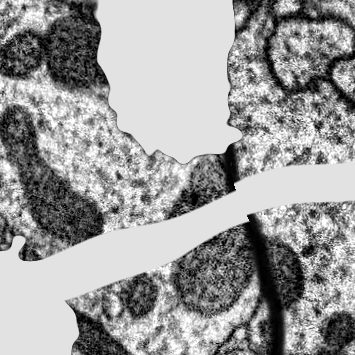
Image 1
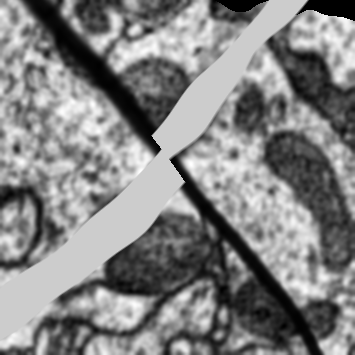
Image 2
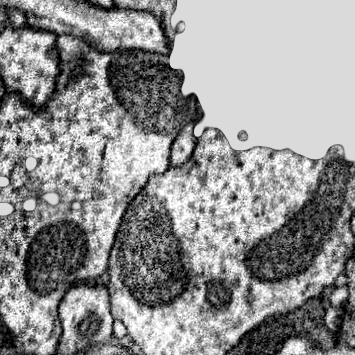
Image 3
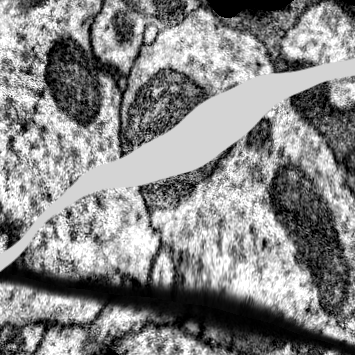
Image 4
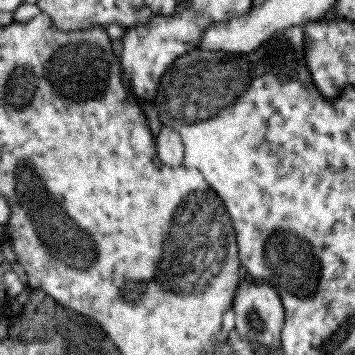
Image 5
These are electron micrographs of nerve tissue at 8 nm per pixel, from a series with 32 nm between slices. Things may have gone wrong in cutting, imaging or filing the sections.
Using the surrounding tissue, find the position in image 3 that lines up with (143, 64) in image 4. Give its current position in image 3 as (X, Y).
(120, 300)

